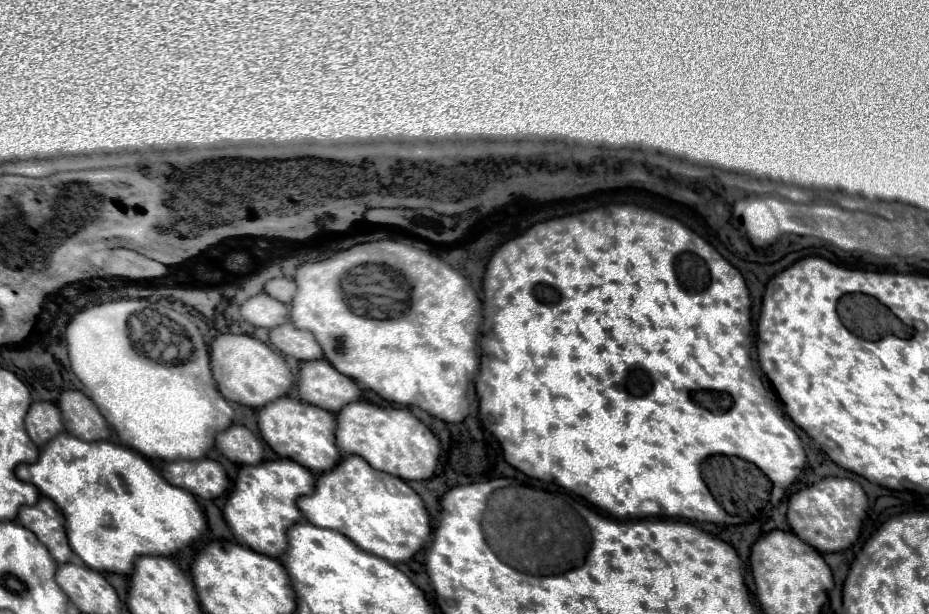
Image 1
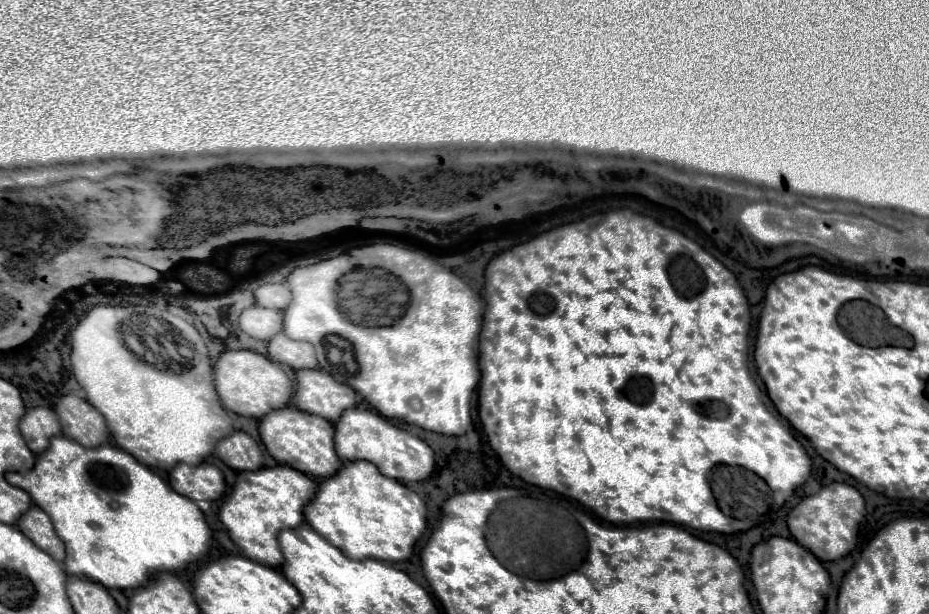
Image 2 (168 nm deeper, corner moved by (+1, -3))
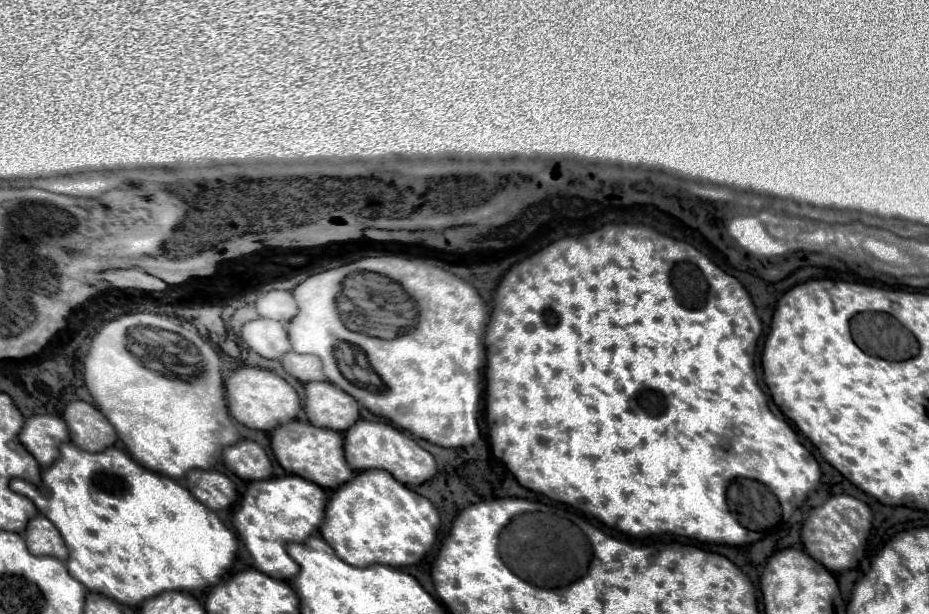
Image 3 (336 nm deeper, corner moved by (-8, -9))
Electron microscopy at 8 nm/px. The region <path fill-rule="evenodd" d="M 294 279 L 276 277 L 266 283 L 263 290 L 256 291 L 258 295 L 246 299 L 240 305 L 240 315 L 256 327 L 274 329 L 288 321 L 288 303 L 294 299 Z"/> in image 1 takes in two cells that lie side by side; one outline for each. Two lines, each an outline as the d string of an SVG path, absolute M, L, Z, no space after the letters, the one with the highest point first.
M276 277L276 279L270 279L270 281L266 283L264 292L274 297L274 299L278 299L278 301L282 301L282 303L288 305L288 303L294 299L294 289L296 289L294 279Z
M263 290L256 291L258 295L246 299L240 305L240 315L256 327L274 329L288 321L288 307L282 301L274 299Z

